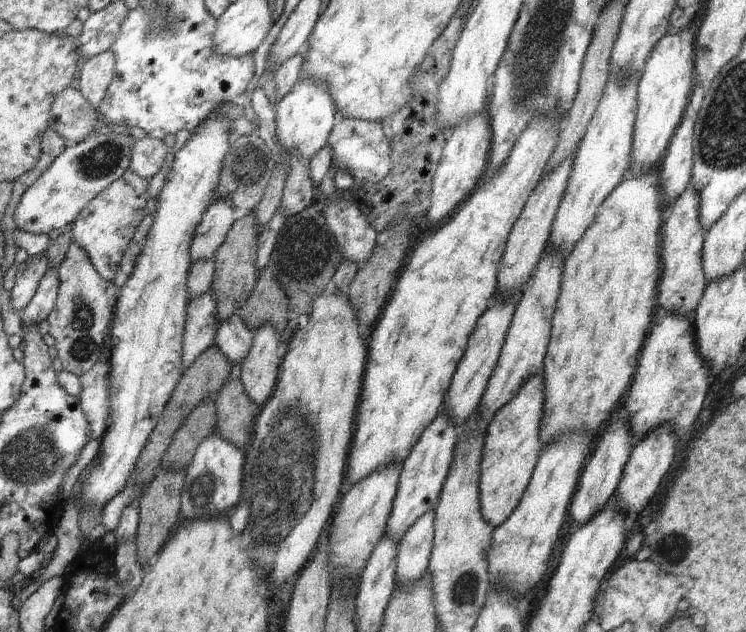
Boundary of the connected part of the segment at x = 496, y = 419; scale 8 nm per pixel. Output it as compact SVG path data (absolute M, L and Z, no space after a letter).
M541 374L533 375L522 384L510 402L495 412L485 430L480 464L480 507L482 517L495 528L502 525L518 507L544 448L541 442L544 392L545 380Z

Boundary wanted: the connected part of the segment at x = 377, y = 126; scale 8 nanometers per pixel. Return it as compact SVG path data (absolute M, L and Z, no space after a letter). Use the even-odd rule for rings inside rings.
M344 117L330 132L327 144L332 150L333 164L337 170L347 170L354 178L355 184L348 191L337 191L345 199L352 199L354 190L359 190L365 183L376 183L392 172L391 156L393 151L387 142L383 126L378 121Z

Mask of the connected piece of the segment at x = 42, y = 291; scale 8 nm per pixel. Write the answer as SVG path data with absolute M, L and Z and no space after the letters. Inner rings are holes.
M48 268L33 300L22 310L23 328L48 319L54 309L59 292L59 275L57 268Z

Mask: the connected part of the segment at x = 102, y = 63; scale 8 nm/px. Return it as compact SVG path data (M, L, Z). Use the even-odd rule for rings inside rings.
M111 51L86 60L80 68L78 91L96 111L114 79L116 58Z

